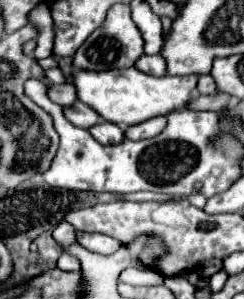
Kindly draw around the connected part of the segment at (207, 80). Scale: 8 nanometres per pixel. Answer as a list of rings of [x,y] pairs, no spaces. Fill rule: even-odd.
[[[199,76],[197,90],[199,90],[199,94],[205,94],[205,96],[211,96],[211,94],[217,94],[219,92],[213,76]]]

